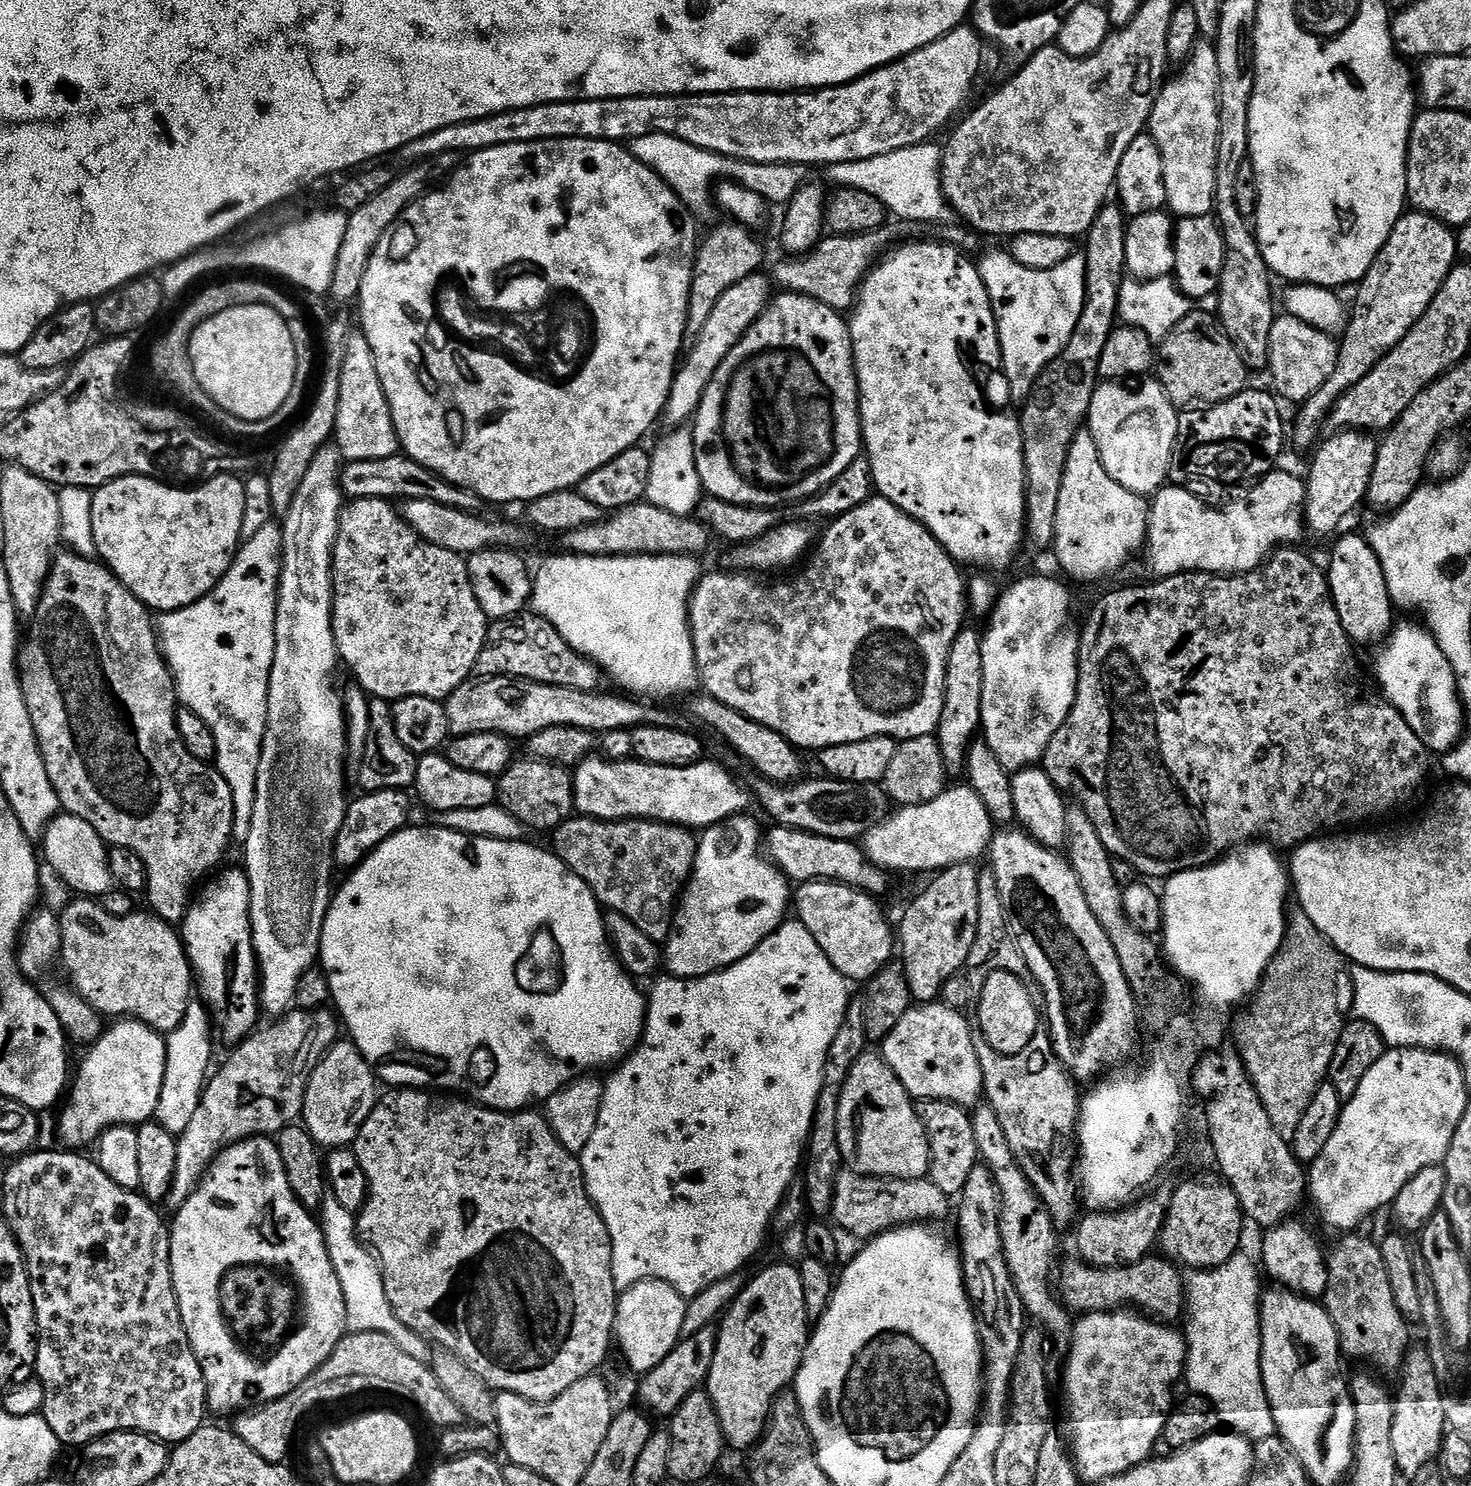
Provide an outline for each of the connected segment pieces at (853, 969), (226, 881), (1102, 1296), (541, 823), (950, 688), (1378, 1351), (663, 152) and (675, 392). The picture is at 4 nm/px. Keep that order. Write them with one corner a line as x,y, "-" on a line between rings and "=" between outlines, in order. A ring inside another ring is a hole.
812,880
808,884
799,885
794,892
795,915
800,923
806,926
806,930
810,930
810,934
814,934
814,942
818,942
818,946
822,946
826,958
830,958
832,965
849,982
855,982
855,980
867,982
871,980
877,972
882,971
885,964
893,959
894,928
893,925
892,928
888,925
883,910
876,904
879,903
867,892
852,888
849,884
837,884
830,880
=
240,866
219,872
217,871
203,885
205,888
200,901
198,896
195,903
185,912
182,921
182,939
184,950
188,954
188,962
192,966
195,983
198,985
199,999
206,1005
214,1021
219,1039
221,1036
228,1046
235,1046
252,1035
257,1027
256,1019
262,1016
260,978
256,963
256,947
252,945
252,891
248,873
=
1152,1254
1125,1268
1093,1268
1079,1258
1065,1259
1058,1272
1058,1292
1073,1313
1114,1312
1131,1306
1157,1322
1176,1322
1186,1312
1186,1280
1170,1260
=
517,759
498,778
498,803
523,822
525,829
548,832
572,819
576,803
572,789
573,773
560,764
547,764
545,760
=
971,626
960,629
954,646
950,646
950,658
946,662
946,682
944,683
944,709
938,729
938,739
944,770
949,777
963,777
968,762
968,745
981,731
982,714
982,642
981,633
=
1344,1234
1326,1256
1328,1285
1322,1297
1340,1339
1340,1351
1345,1357
1369,1360
1380,1372
1399,1373
1404,1366
1408,1342
1409,1321
1395,1304
1393,1286
1387,1278
1380,1249
1360,1234
=
646,134
631,141
630,151
634,158
657,172
693,214
701,214
714,204
713,193
712,196
708,193
712,183
729,180
754,190
754,194
769,202
787,202
809,179
809,169
798,164
752,164
749,160
734,160
730,156
719,156
710,150
690,146
690,142
682,142
682,138
674,138
670,134
=
757,274
742,278
742,282
730,286
730,290
726,290
722,298
718,298
718,306
714,306
706,326
702,326
702,334
695,337
693,344
696,345
687,349
682,363
677,367
676,377
672,379
672,389
664,407
663,423
672,424
668,426
684,426
695,417
702,402
702,394
706,394
706,386
714,378
718,366
722,366
726,354
734,350
734,346
747,334
750,326
754,326
754,322
768,309
773,296
774,288
769,277

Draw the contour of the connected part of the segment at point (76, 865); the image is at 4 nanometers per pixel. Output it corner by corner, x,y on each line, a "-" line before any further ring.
71,814
55,816
44,830
42,843
42,856
46,864
48,859
49,866
60,875
61,882
73,888
76,894
84,898
104,898
100,896
114,888
112,871
108,865
109,845
105,844
90,822

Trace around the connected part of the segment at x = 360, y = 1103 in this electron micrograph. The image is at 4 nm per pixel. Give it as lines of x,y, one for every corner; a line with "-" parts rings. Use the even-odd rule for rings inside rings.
344,1038
333,1044
330,1051
318,1062
318,1066
310,1074
308,1085
304,1087
302,1124
321,1149
355,1145
366,1118
370,1118
376,1105
376,1084
378,1085
376,1073
351,1039

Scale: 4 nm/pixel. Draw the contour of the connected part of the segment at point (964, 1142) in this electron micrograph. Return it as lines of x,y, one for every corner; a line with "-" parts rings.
925,1100
919,1105
920,1121
930,1142
928,1176
949,1198
959,1197
966,1186
966,1178
978,1167
980,1151
974,1142
974,1126
969,1109
945,1100

